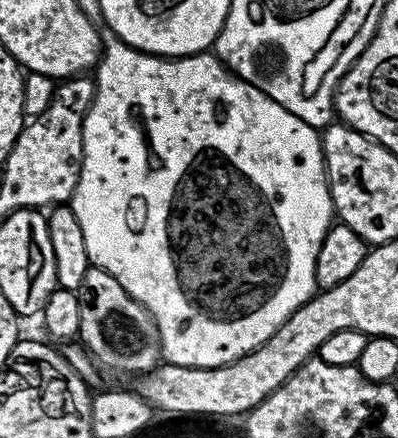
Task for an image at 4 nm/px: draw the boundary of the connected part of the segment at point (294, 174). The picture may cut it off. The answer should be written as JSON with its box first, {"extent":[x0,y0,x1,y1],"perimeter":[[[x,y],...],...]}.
{"extent":[71,28,335,368],"perimeter":[[[109,28],[102,29],[100,36],[104,50],[95,67],[93,103],[90,104],[89,110],[85,114],[85,121],[81,124],[81,175],[71,199],[71,207],[79,220],[79,228],[83,228],[83,240],[87,240],[89,261],[92,265],[110,273],[122,285],[123,289],[153,317],[153,323],[157,325],[156,337],[161,343],[161,352],[166,363],[174,366],[194,366],[195,368],[228,366],[236,362],[238,358],[242,358],[245,354],[259,349],[308,298],[313,297],[318,289],[318,284],[315,280],[315,264],[317,263],[319,248],[323,244],[325,234],[335,218],[333,201],[329,191],[329,180],[325,177],[325,153],[321,150],[321,134],[318,127],[299,120],[299,116],[287,112],[287,108],[283,108],[283,104],[271,100],[271,96],[267,96],[262,90],[255,88],[250,82],[245,82],[237,75],[229,73],[216,53],[202,52],[200,54],[186,54],[183,58],[166,58],[134,50],[133,47],[125,45],[124,41],[118,38],[112,29]]]}

